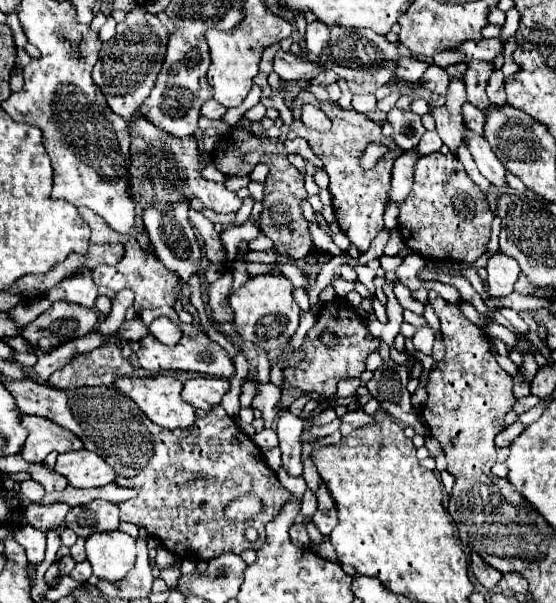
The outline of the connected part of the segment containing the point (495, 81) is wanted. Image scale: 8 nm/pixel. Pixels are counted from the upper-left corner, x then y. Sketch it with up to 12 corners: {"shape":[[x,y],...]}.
{"shape":[[493,71],[487,83],[489,101],[505,105],[505,77]]}

